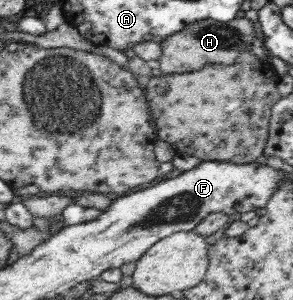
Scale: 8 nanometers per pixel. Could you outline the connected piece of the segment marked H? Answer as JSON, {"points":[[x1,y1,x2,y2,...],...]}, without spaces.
{"points":[[210,18,187,24,182,30,167,36,161,44,161,55,155,66,160,67,163,75,182,74,200,70,204,64,224,64,232,66,242,50,249,50,255,39,254,23,247,18,234,18,228,22]]}

